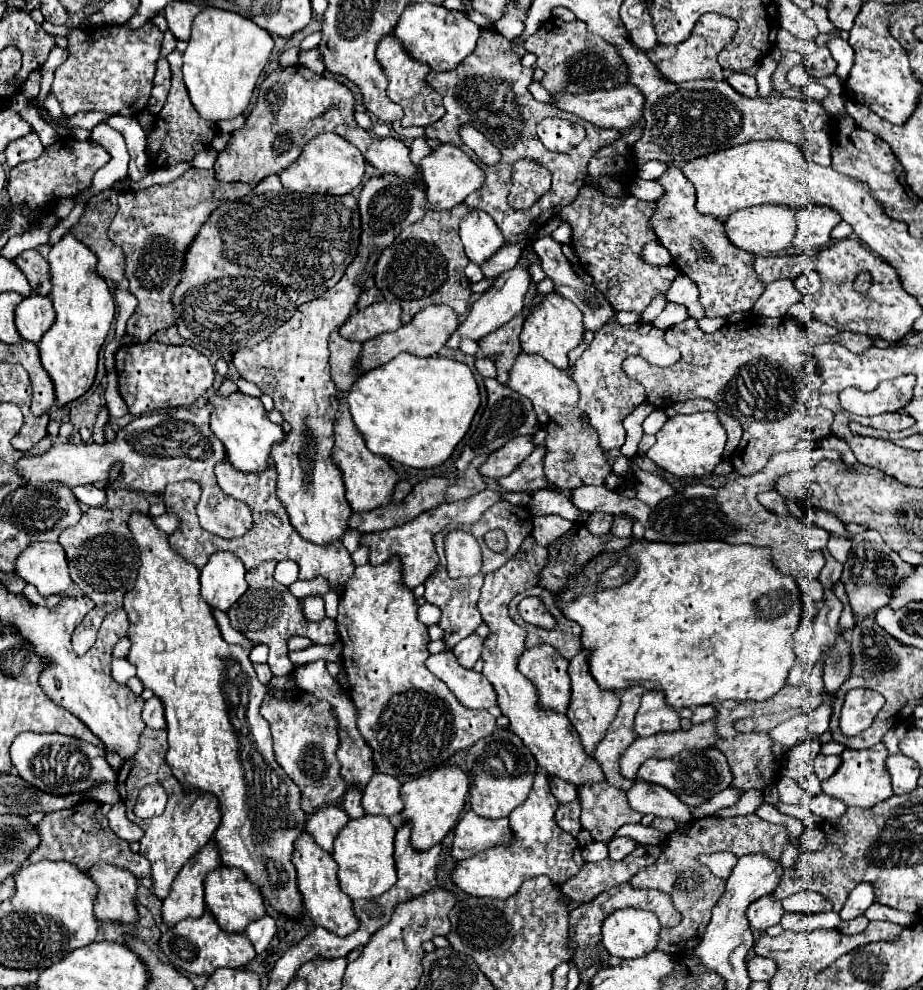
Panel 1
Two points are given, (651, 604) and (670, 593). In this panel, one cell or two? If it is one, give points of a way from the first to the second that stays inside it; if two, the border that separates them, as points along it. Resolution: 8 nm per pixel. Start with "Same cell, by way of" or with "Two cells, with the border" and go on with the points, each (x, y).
Same cell, by way of (660, 595)

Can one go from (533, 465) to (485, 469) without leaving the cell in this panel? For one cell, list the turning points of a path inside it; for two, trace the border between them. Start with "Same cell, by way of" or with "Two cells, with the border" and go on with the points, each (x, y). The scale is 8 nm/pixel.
Two cells, with the border (496, 480), (512, 473), (529, 457), (535, 446)

